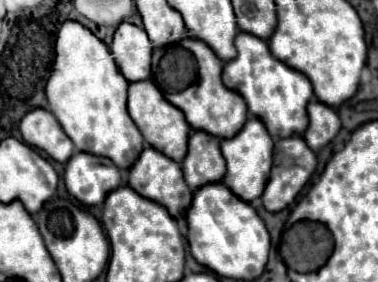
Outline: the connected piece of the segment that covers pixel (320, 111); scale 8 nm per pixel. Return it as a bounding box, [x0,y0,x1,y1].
[305,98,341,152]

